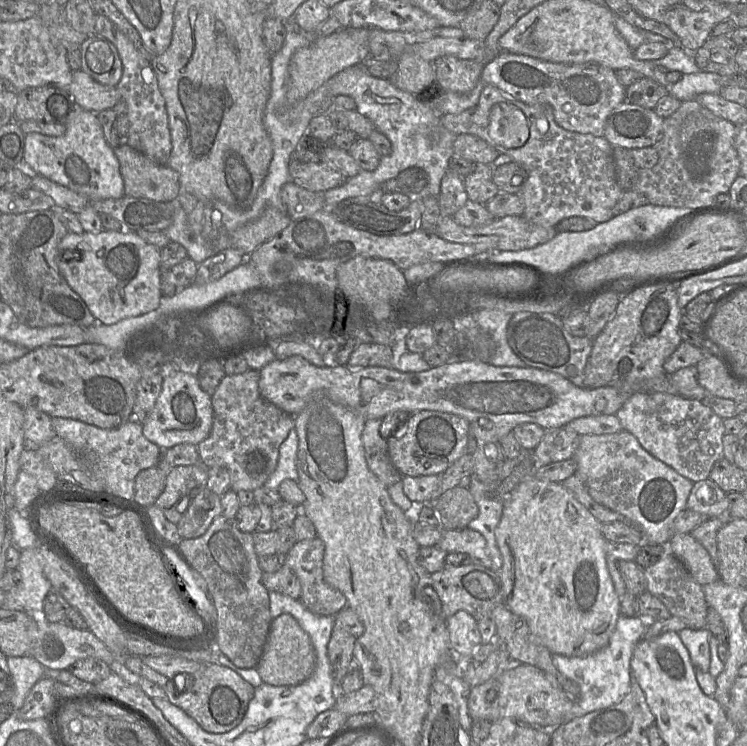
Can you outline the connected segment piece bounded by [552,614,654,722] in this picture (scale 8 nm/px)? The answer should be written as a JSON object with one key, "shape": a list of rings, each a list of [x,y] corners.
{"shape":[[[620,614],[607,646],[601,650],[583,657],[552,655],[553,664],[557,670],[575,682],[579,688],[579,696],[567,715],[566,722],[592,711],[615,705],[625,697],[631,687],[632,672],[630,661],[634,648],[643,639],[648,626],[652,623],[654,622],[646,620],[639,615],[625,617]]]}

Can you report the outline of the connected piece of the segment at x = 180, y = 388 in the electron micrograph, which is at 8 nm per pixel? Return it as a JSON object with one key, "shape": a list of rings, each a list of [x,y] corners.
{"shape":[[[177,364],[160,366],[163,378],[162,390],[150,416],[142,423],[142,433],[146,439],[161,450],[167,450],[177,444],[198,445],[210,434],[213,424],[211,396],[199,385],[197,377],[181,370]]]}

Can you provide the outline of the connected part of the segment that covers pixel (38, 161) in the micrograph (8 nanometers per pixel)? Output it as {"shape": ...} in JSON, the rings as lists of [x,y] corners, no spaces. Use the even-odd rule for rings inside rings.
{"shape":[[[75,104],[75,111],[66,122],[66,132],[61,136],[47,136],[37,132],[25,134],[25,167],[31,174],[46,177],[86,196],[91,201],[117,199],[125,195],[124,181],[120,164],[114,149],[107,143],[96,113],[87,111]]]}

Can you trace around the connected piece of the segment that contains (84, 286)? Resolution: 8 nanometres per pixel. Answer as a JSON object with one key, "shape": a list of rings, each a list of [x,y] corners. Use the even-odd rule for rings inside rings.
{"shape":[[[68,232],[57,256],[59,272],[85,302],[96,323],[110,325],[155,310],[162,299],[160,289],[161,249],[145,242],[136,232]]]}

